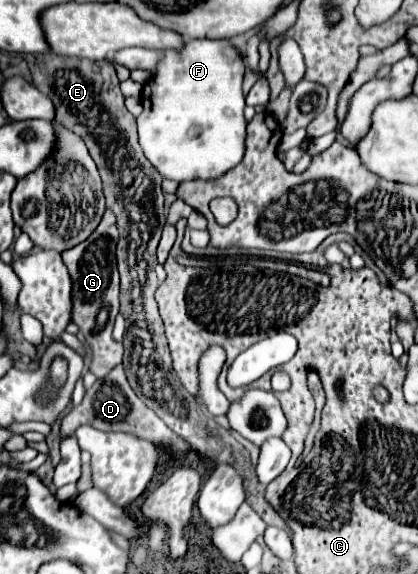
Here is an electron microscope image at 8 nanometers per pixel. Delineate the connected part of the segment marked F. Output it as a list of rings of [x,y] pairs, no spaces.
[[[190,39],[180,51],[166,51],[156,73],[142,89],[144,111],[138,115],[138,135],[146,159],[164,179],[176,183],[190,179],[216,179],[244,157],[246,119],[242,79],[246,71],[244,53],[228,39]]]

